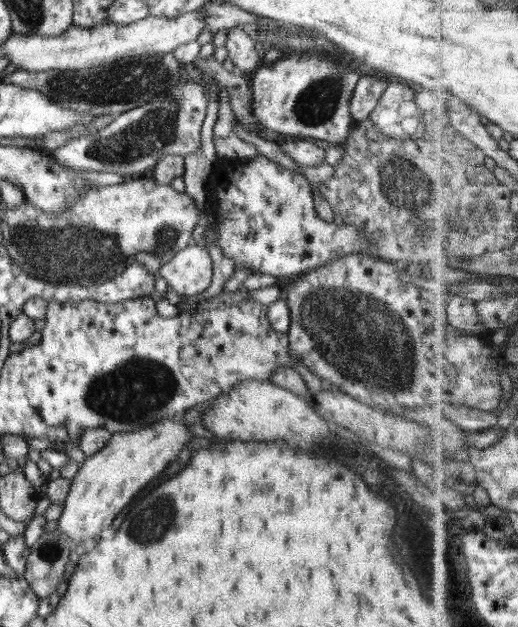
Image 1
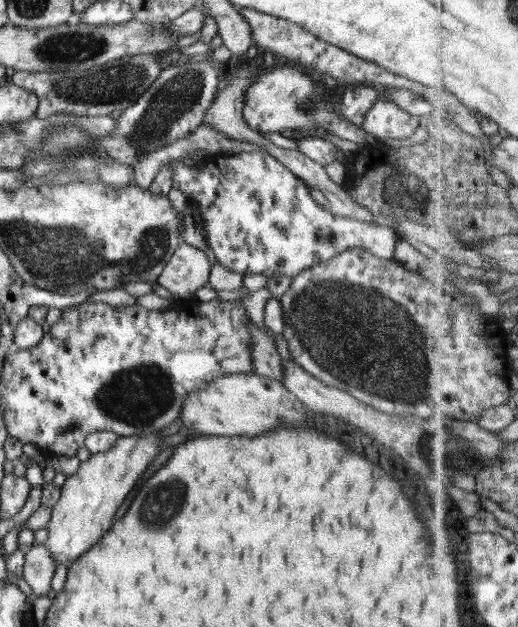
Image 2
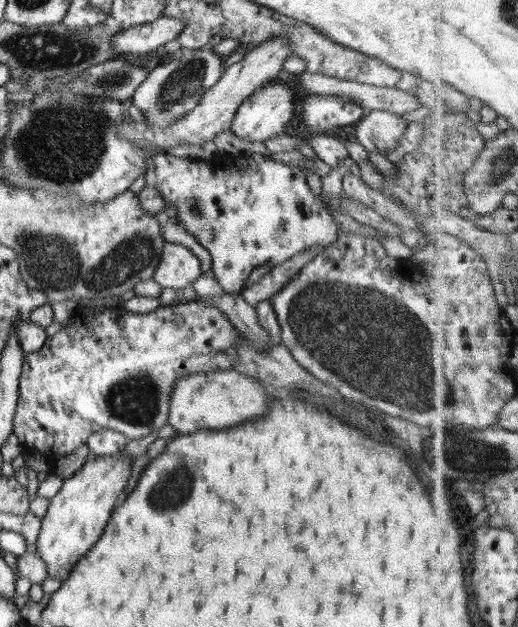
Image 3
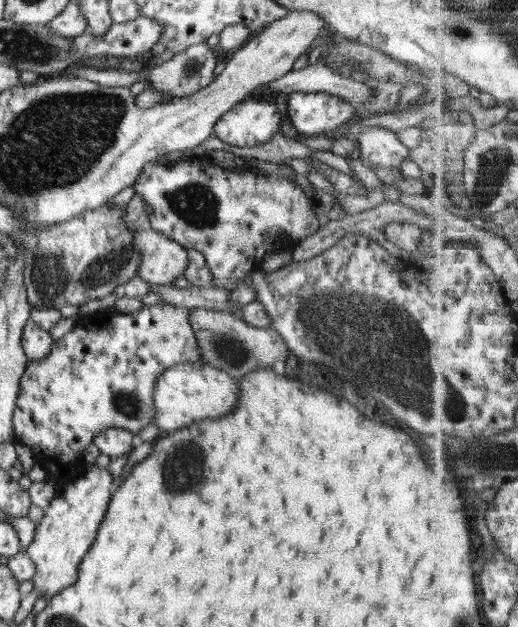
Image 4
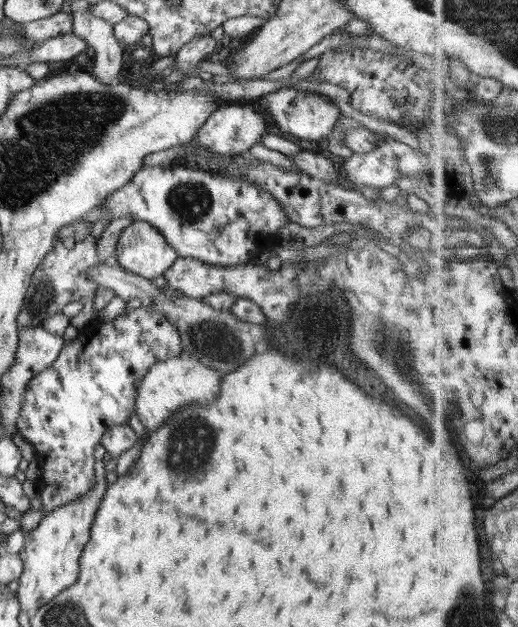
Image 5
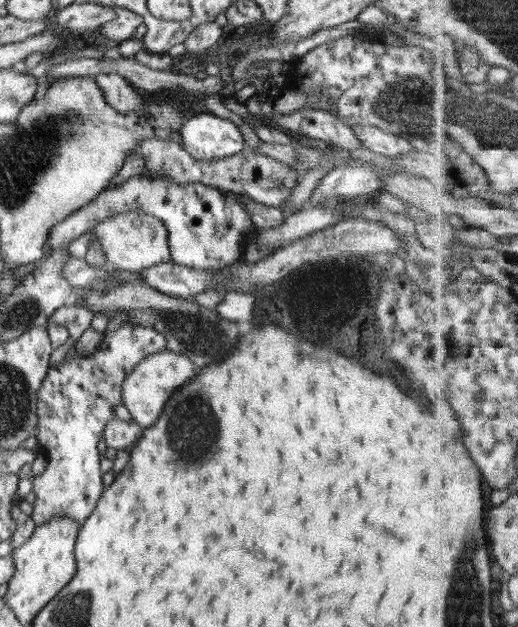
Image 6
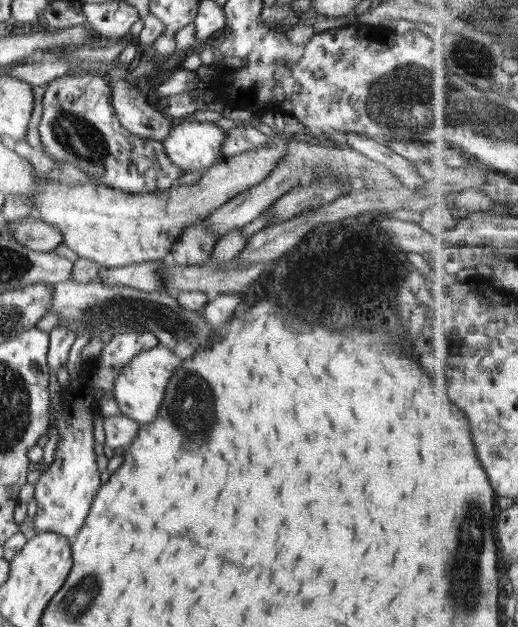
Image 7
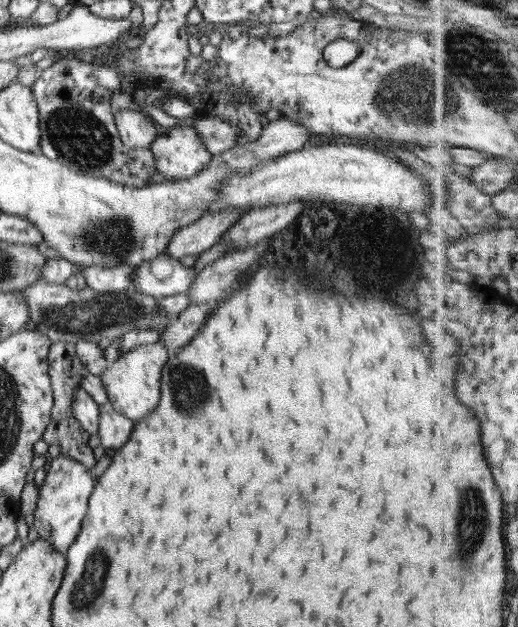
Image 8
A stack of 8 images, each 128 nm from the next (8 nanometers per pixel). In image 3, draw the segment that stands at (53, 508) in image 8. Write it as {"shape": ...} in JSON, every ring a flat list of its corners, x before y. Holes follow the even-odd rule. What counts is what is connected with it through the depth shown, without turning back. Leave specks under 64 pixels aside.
{"shape":[[184,301,171,305,161,305,156,310,147,313,126,312,126,308,125,310,110,310,109,307,85,307,84,309,78,309,63,325,64,327,59,332,56,332,53,336,47,336,40,350,35,353,25,353,22,373,20,373,19,397,13,418,13,434,21,445,28,445,32,449,44,453,44,456,48,457,48,461,52,465,63,456,70,455,77,448,86,445,92,434,103,429,120,432,129,440,146,437,155,431,159,432,160,428,168,424,172,386,178,378,200,372,234,369,236,364,240,364,238,356,239,330,224,316,224,313,218,307,204,305,202,301]]}

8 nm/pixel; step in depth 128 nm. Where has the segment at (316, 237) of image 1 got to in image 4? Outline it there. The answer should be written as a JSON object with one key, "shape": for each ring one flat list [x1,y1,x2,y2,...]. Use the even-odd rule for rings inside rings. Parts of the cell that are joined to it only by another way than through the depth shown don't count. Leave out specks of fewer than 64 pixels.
{"shape":[[163,157,148,162,133,186,150,207,151,228,186,250,200,251,213,274,214,285,229,291,259,268,265,256,294,249,299,241,314,234,322,225,312,211,312,201,292,178,268,175,257,167,222,168,208,157,178,162]]}

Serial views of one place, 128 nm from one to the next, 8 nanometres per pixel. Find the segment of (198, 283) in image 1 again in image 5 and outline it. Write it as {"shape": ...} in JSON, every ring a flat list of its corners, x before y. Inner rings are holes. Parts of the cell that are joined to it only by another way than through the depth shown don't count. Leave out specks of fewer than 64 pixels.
{"shape":[[135,220,120,232,115,248,120,267,148,280,164,276,179,258,161,232,148,222]]}

